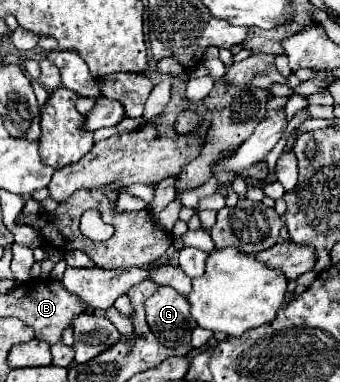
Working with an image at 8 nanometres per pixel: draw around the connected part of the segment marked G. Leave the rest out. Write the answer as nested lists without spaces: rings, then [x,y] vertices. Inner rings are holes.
[[[159,285],[157,293],[153,293],[145,301],[145,313],[147,313],[147,325],[161,345],[179,347],[181,343],[191,341],[191,331],[197,327],[197,323],[193,321],[193,317],[189,313],[189,301],[183,295],[179,295],[173,287]]]

